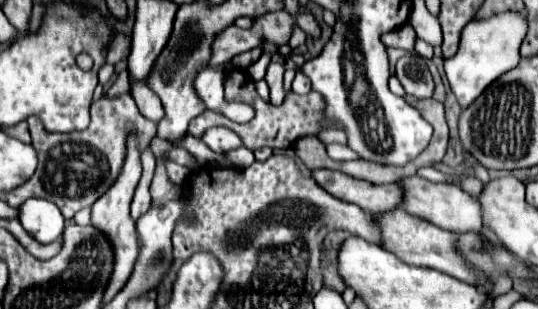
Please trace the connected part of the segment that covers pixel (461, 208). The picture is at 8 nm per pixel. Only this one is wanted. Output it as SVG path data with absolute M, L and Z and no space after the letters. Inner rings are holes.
M410 176L398 180L398 184L404 188L404 210L410 214L416 214L422 220L432 222L434 226L440 226L448 232L468 232L468 230L480 230L482 216L480 216L480 204L476 198L464 190L460 190L454 184L436 184L430 180L424 180L420 176Z

